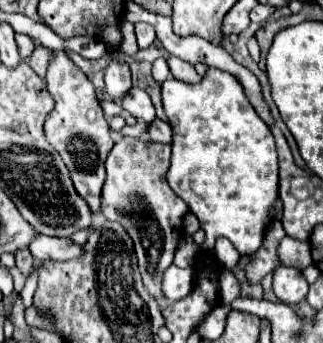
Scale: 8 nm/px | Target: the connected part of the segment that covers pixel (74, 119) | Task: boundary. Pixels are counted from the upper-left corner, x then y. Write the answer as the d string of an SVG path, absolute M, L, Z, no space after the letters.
M53 50L45 80L47 80L47 90L55 98L55 108L45 122L47 140L55 146L55 150L61 154L63 162L67 164L75 190L79 192L81 198L85 198L85 202L95 212L99 210L99 196L105 178L103 162L107 158L107 150L111 150L113 144L109 124L103 118L103 110L97 102L93 84L83 74L83 70L75 66L73 60L69 60L69 56L63 50Z

